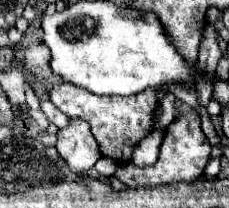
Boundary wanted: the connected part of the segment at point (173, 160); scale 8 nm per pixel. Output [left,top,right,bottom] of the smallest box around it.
[116,110,212,188]

